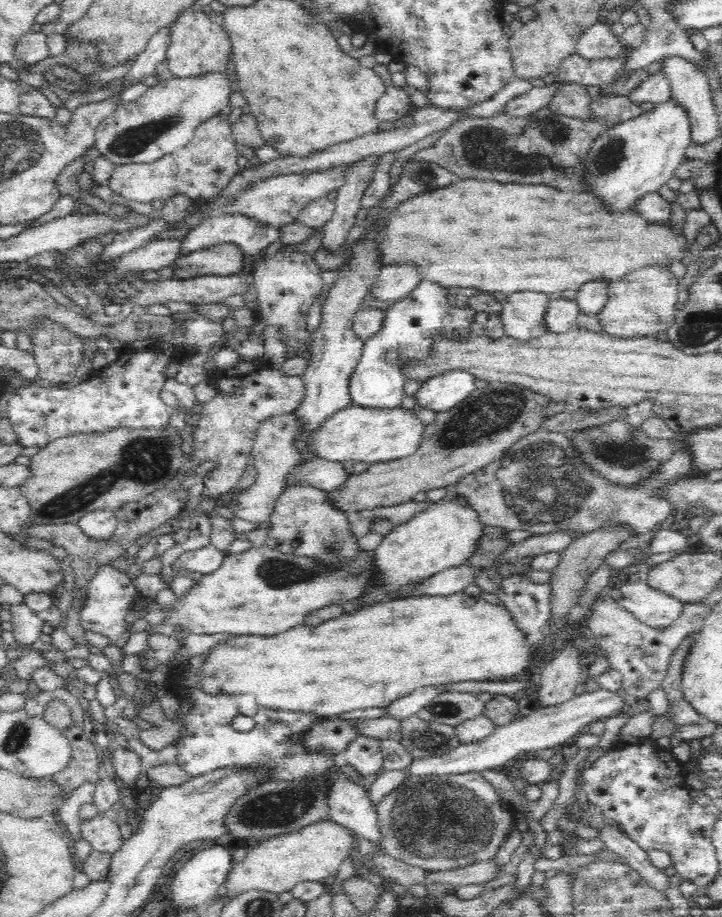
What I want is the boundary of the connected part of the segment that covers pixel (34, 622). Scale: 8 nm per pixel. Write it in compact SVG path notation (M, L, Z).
M12 604L9 607L12 613L11 623L14 626L13 634L16 638L14 648L30 648L42 636L43 621L26 604Z

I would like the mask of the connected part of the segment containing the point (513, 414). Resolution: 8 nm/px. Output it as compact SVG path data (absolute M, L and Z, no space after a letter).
M488 383L486 388L475 388L466 400L446 412L441 412L432 424L424 427L416 452L400 460L372 465L361 474L346 476L344 484L340 484L336 490L326 492L326 500L336 511L362 512L380 506L386 508L406 504L418 492L455 485L466 474L490 464L493 460L499 460L519 438L538 430L547 418L542 411L548 402L546 397L516 385Z

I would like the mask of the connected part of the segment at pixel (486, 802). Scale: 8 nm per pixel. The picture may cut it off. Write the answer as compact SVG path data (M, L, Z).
M473 771L460 774L410 775L404 784L377 804L387 854L398 860L439 871L468 866L476 861L494 858L500 845L515 828L515 811L500 798L494 785L482 774Z

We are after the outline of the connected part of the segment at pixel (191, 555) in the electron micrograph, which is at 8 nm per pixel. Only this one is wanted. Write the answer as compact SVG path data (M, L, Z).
M210 544L200 549L184 551L172 566L181 572L187 570L207 575L216 572L222 566L225 557L224 553Z

